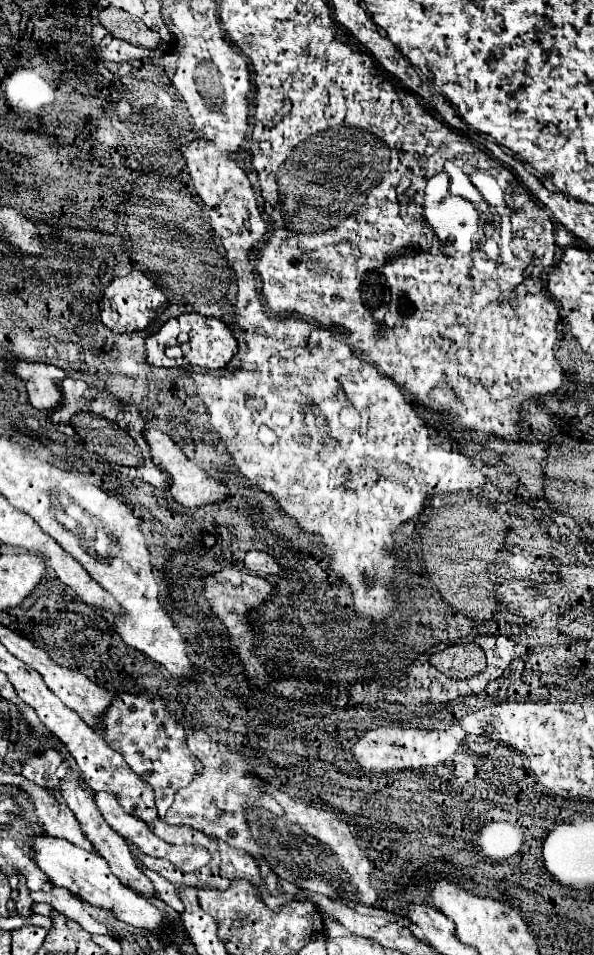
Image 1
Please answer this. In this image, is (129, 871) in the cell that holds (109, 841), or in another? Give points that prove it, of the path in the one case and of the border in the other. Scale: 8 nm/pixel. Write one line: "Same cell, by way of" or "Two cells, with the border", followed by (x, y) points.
Same cell, by way of (119, 856)

